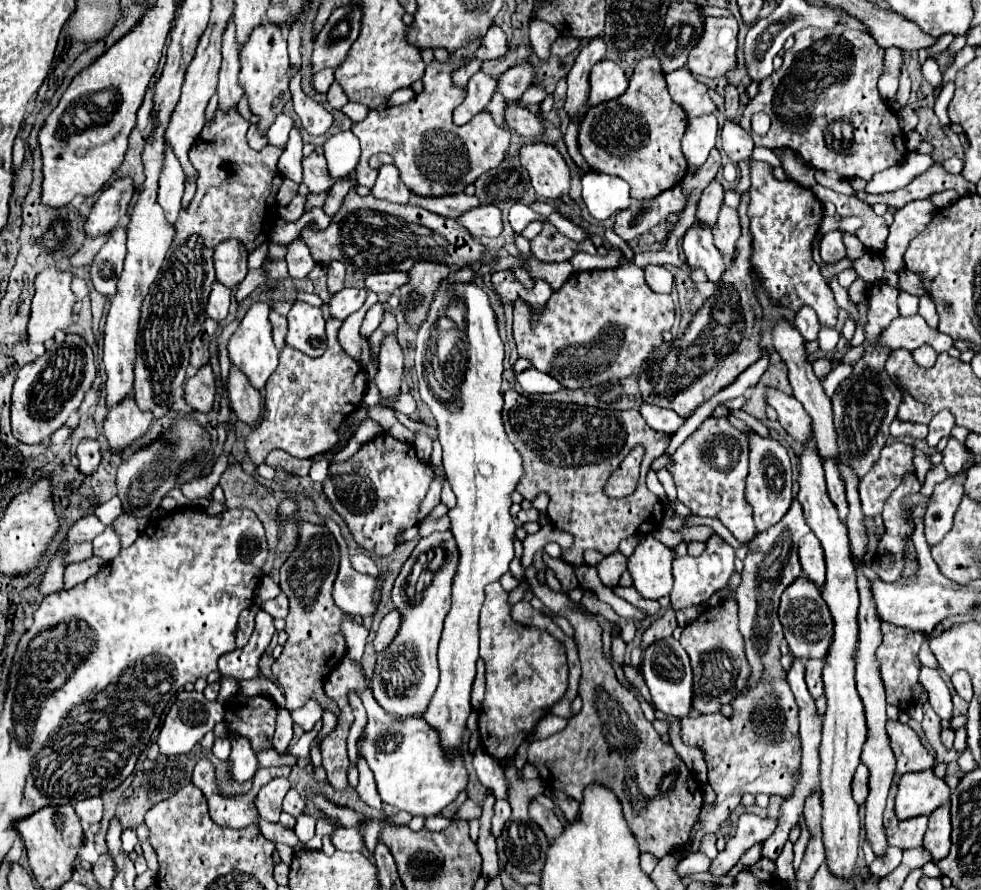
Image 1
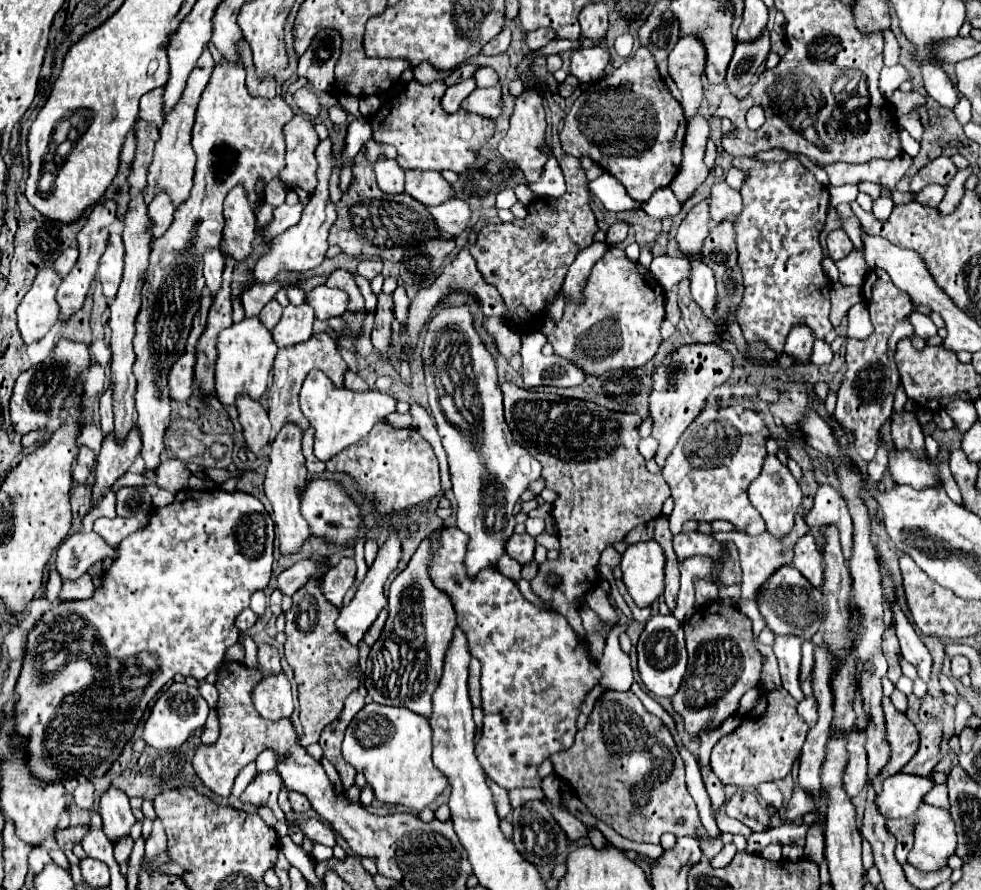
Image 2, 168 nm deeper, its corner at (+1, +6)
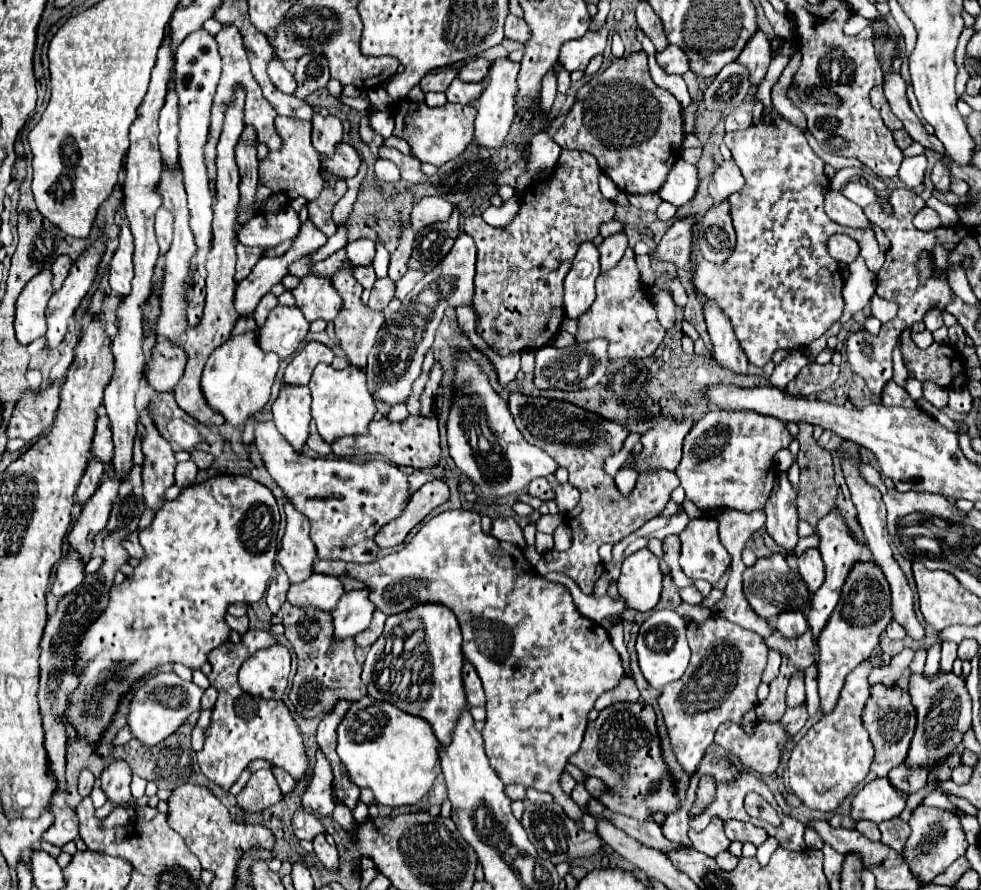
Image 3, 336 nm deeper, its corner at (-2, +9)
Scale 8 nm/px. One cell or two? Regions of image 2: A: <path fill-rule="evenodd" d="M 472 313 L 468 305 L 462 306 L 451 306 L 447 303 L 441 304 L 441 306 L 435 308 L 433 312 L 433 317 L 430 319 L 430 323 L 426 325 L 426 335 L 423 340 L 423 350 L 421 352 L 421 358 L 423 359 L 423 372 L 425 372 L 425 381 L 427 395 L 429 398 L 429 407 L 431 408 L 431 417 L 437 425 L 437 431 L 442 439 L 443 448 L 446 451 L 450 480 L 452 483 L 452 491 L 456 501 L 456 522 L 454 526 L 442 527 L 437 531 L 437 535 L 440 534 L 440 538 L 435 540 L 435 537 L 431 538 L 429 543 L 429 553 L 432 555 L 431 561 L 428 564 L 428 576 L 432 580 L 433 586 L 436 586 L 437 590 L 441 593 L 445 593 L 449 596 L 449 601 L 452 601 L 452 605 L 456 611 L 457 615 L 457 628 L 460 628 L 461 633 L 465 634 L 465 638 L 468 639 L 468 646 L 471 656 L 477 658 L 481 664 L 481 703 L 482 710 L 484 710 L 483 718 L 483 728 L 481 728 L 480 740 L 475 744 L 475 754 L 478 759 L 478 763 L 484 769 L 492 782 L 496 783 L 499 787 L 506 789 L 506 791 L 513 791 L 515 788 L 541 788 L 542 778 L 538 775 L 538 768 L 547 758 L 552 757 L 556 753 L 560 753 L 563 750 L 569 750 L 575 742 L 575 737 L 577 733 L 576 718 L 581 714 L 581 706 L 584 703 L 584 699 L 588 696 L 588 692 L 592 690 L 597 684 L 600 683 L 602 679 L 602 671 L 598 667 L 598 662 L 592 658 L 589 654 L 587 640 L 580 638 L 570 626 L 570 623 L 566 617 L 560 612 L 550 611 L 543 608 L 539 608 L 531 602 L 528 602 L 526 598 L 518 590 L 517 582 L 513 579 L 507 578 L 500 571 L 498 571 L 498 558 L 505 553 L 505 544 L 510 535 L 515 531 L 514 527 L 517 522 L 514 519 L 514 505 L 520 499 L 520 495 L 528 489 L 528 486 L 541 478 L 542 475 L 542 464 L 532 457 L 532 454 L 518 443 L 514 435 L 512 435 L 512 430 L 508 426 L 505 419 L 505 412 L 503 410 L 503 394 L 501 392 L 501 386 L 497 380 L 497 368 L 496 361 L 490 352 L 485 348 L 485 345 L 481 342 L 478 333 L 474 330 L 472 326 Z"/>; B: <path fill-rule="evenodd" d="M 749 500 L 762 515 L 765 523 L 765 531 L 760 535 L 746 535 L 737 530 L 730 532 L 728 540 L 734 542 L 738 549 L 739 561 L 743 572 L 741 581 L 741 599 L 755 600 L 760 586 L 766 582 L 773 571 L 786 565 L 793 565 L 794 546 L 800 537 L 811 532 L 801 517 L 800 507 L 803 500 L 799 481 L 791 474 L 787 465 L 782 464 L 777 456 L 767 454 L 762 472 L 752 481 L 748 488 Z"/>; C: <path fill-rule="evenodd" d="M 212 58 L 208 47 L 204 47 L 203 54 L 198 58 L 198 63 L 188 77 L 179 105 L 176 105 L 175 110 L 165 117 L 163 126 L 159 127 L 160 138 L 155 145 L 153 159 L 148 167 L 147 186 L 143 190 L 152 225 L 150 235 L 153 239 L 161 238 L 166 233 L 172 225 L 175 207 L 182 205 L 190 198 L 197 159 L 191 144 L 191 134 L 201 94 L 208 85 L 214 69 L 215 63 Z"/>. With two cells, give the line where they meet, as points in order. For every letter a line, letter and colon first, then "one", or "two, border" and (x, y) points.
A: two, border (455, 526), (468, 536), (464, 557), (466, 571), (472, 576), (486, 565), (495, 567)
B: two, border (799, 512), (794, 516), (794, 523), (791, 529), (781, 540), (765, 531)
C: two, border (149, 205), (149, 202), (158, 193), (164, 192), (175, 206)

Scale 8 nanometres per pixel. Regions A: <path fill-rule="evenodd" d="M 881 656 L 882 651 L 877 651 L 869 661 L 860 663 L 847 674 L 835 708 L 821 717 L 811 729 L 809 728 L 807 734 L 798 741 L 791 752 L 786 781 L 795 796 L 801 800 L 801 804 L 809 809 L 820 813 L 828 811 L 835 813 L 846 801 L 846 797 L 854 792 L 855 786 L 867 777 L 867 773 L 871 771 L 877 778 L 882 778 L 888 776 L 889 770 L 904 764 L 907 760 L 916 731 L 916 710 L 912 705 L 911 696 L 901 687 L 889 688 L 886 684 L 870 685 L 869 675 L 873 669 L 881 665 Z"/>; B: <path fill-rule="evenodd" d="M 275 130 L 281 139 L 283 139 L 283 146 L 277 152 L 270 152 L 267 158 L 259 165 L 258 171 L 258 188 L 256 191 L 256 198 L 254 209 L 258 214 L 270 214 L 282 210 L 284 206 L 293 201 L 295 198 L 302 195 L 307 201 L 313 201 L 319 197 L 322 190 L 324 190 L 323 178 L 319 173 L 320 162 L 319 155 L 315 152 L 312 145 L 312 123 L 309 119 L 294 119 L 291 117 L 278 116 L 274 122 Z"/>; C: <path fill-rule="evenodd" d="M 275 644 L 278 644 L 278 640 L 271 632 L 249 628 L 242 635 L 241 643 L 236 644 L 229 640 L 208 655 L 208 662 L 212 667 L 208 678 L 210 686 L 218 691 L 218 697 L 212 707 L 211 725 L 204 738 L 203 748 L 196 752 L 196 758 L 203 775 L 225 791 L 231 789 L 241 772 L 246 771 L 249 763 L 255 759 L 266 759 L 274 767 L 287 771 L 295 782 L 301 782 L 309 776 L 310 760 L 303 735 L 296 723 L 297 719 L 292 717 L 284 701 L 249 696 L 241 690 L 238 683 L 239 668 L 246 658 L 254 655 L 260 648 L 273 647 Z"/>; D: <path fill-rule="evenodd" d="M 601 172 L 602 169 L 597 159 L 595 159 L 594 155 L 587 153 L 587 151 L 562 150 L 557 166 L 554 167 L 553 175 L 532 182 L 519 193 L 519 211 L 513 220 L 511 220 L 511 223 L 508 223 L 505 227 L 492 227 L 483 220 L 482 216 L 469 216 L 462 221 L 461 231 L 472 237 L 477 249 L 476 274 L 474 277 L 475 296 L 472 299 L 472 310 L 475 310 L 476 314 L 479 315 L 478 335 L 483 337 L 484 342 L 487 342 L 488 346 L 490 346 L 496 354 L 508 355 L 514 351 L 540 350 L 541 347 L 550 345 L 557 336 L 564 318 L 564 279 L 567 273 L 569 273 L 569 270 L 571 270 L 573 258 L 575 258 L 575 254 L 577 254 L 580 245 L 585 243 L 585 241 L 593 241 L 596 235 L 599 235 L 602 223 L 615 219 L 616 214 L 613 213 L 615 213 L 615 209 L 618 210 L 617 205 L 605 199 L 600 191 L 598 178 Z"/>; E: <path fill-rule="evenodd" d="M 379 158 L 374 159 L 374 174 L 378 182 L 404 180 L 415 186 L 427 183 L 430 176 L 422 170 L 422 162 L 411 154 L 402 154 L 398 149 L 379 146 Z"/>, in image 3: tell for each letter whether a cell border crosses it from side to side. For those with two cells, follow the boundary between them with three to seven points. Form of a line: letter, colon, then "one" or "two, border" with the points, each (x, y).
A: two, border (872, 686), (861, 717), (862, 725), (874, 749), (870, 770)
B: one
C: one
D: one
E: two, border (379, 158), (390, 160), (398, 169), (400, 179)

